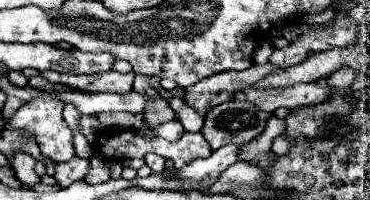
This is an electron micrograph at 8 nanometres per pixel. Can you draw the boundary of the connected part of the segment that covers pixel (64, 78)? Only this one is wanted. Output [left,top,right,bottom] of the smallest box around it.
[44,71,134,93]

